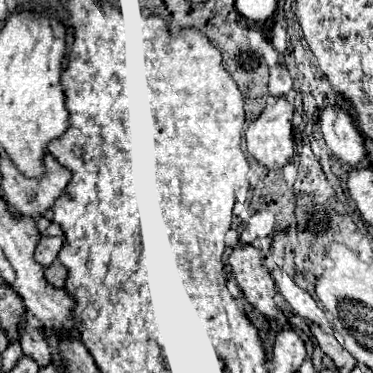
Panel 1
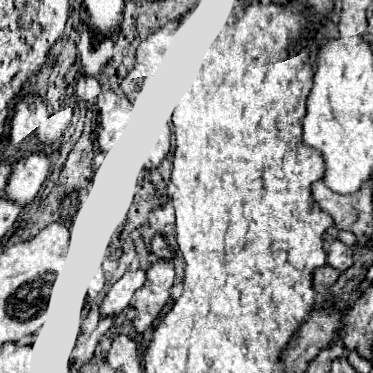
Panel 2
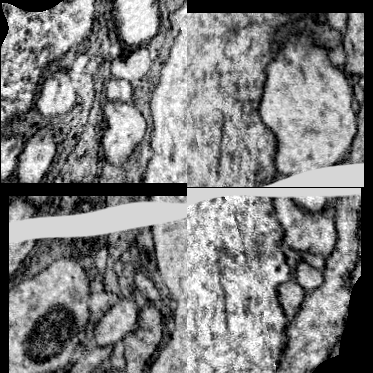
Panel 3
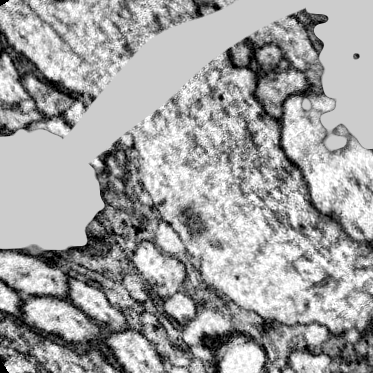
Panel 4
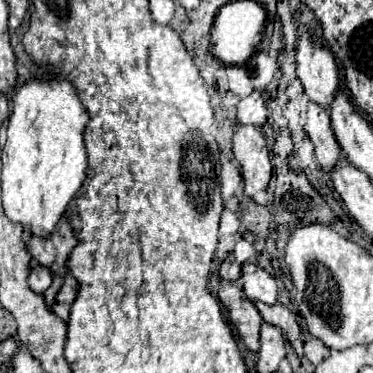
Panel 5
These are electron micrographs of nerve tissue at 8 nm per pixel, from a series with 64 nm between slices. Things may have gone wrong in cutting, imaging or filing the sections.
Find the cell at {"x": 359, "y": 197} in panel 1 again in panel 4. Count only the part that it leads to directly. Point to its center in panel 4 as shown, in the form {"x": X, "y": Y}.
{"x": 88, "y": 297}

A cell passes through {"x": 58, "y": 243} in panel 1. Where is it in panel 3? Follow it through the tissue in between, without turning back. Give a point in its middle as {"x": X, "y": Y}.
{"x": 310, "y": 278}

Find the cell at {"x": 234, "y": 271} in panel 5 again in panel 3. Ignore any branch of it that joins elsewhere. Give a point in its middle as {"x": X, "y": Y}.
{"x": 145, "y": 286}

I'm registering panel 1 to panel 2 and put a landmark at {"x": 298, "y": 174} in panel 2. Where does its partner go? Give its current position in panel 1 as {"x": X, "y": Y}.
{"x": 79, "y": 163}

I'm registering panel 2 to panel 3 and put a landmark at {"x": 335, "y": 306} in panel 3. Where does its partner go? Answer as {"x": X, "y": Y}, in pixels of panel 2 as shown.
{"x": 364, "y": 289}

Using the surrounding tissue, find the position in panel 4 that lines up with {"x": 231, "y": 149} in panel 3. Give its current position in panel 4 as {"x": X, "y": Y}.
{"x": 262, "y": 182}

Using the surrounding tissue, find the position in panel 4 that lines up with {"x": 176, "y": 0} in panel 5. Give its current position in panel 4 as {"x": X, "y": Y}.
{"x": 303, "y": 350}

